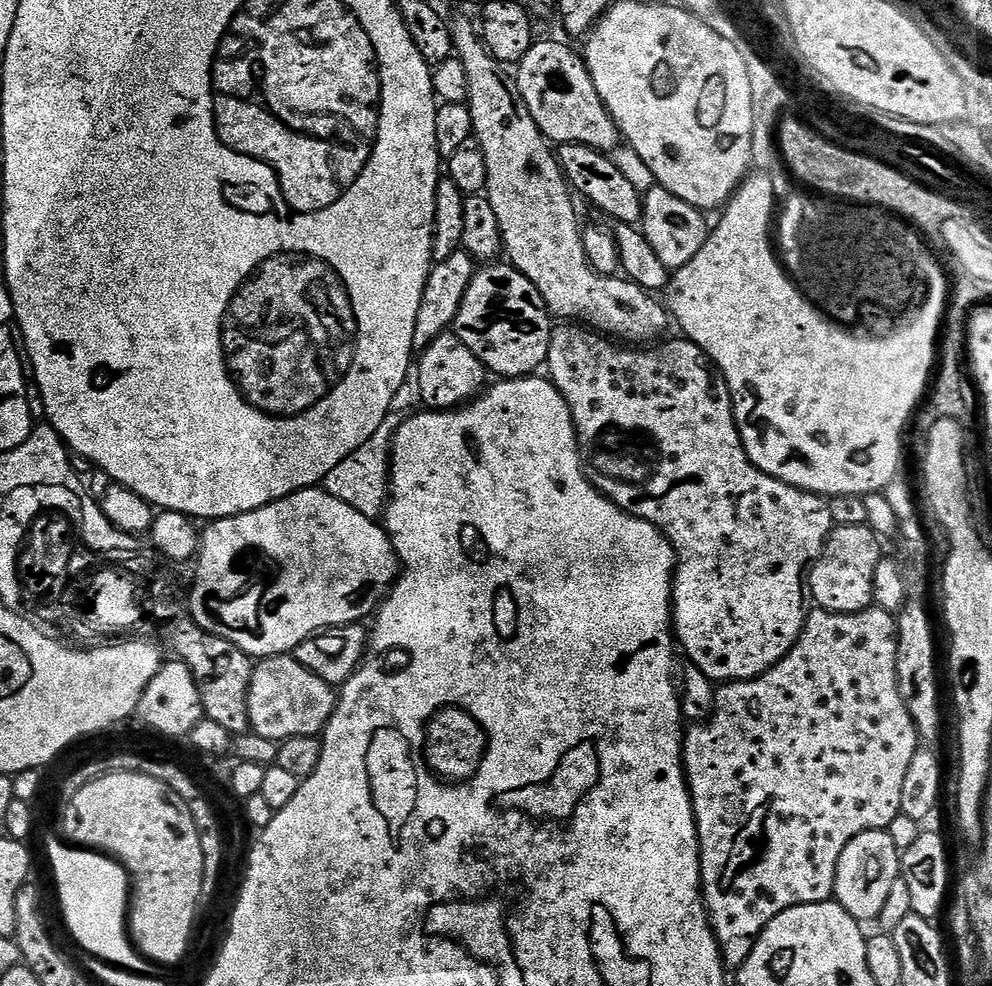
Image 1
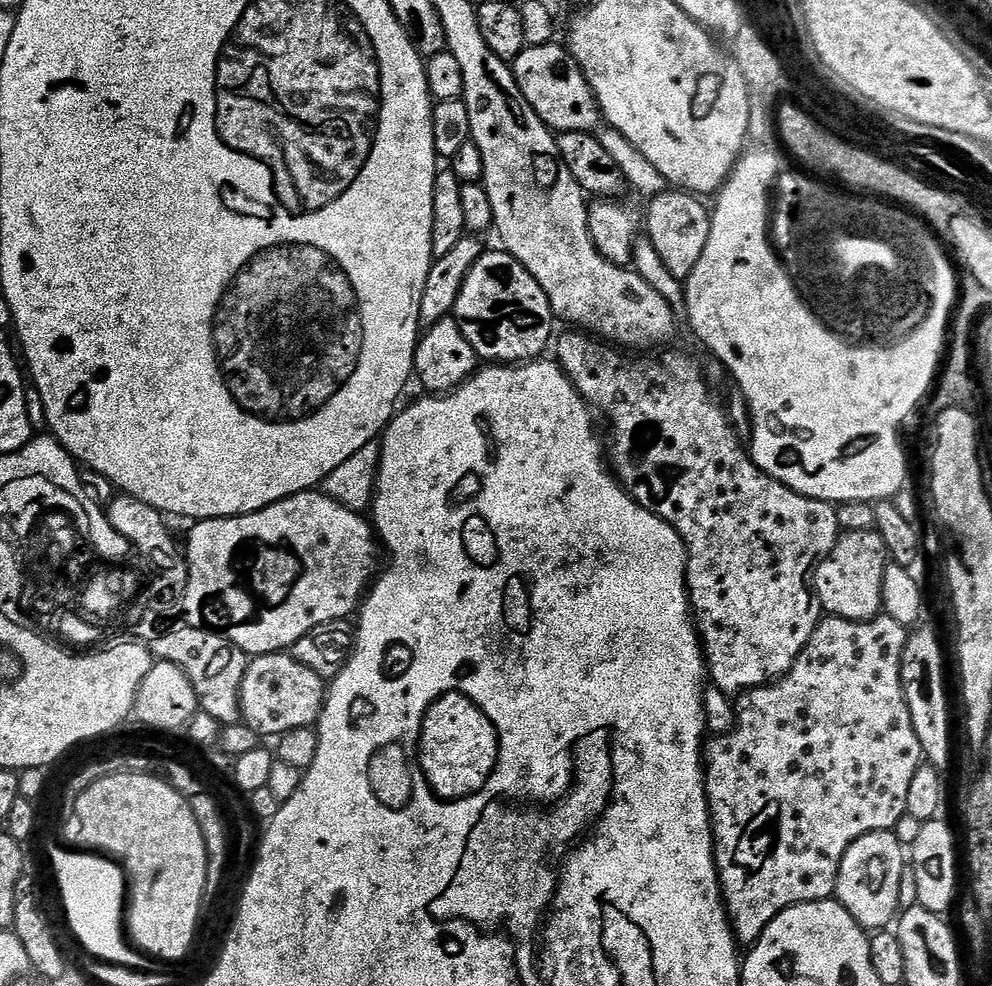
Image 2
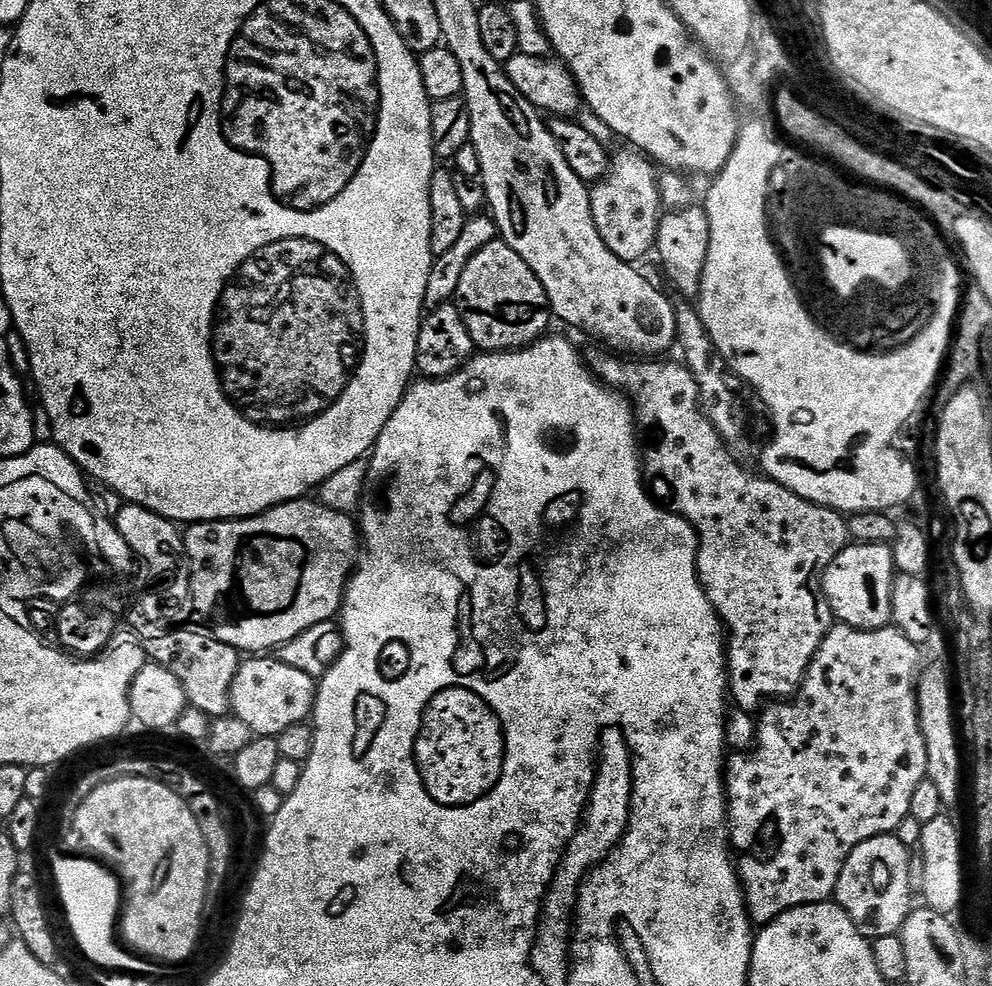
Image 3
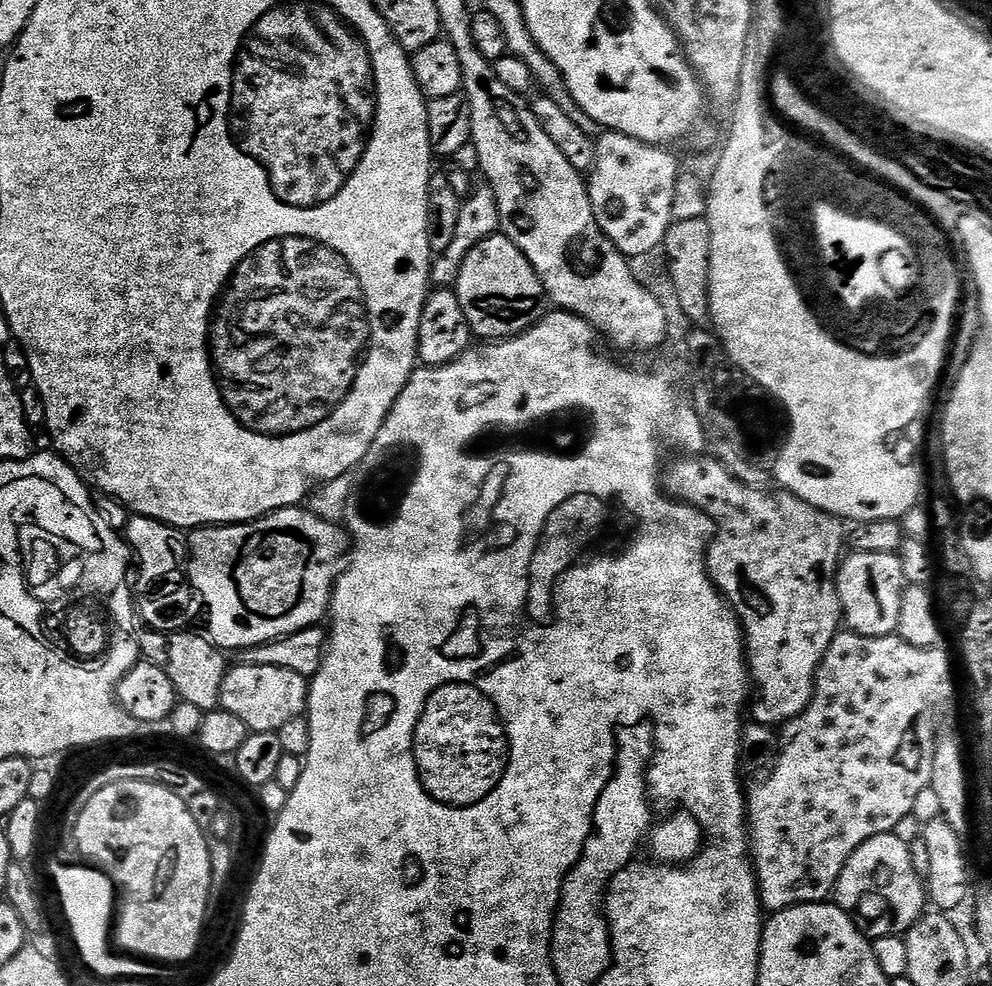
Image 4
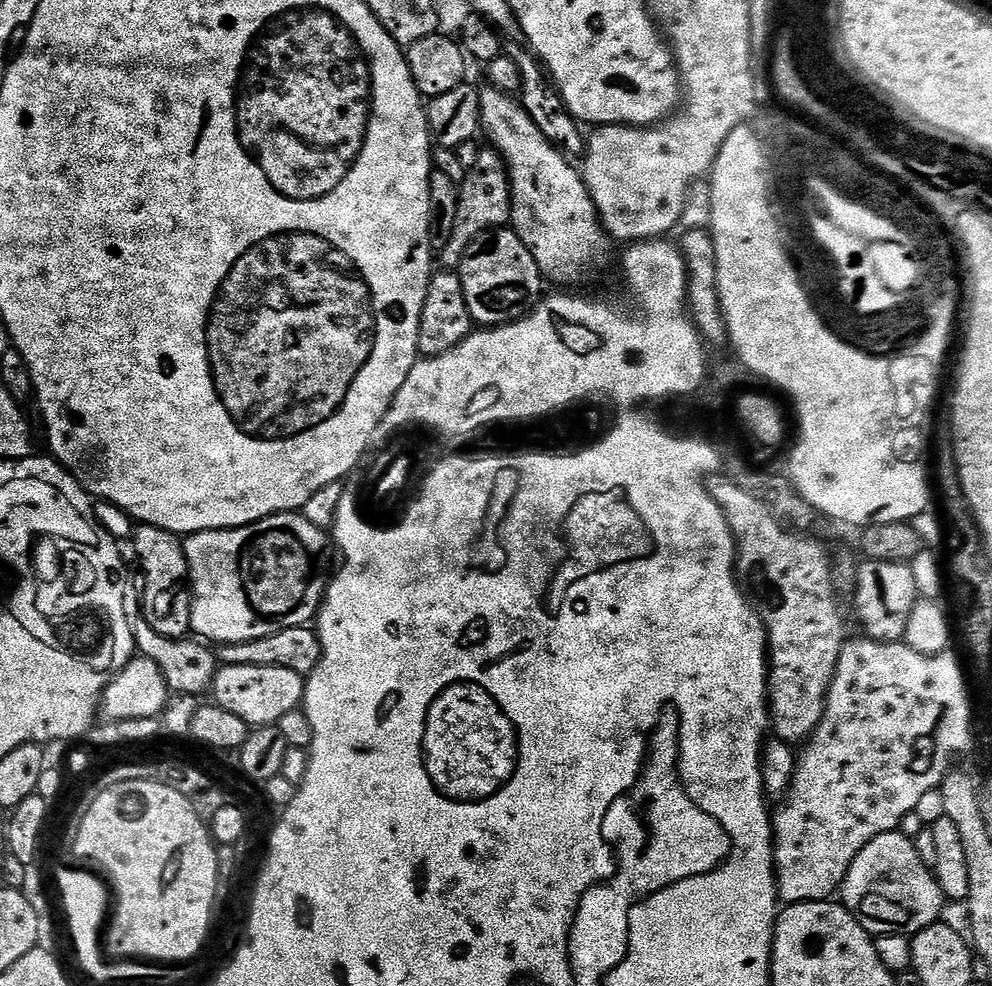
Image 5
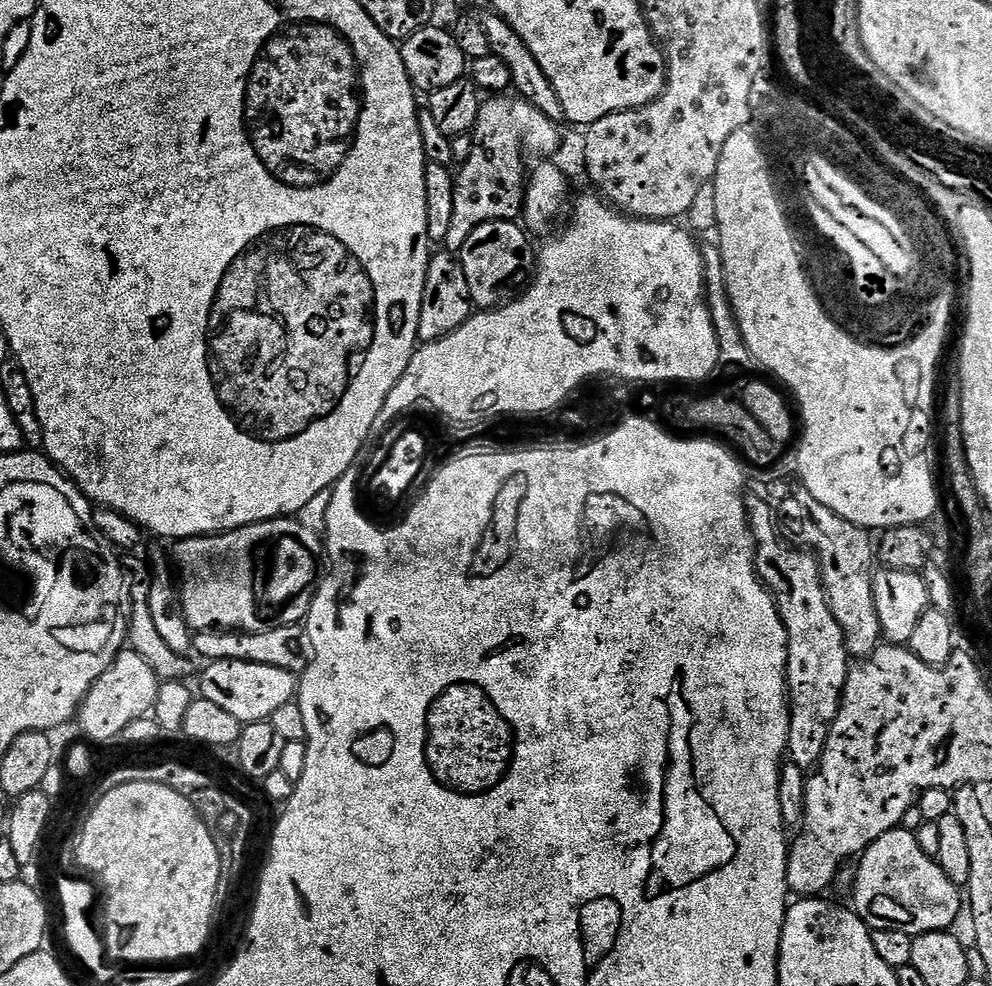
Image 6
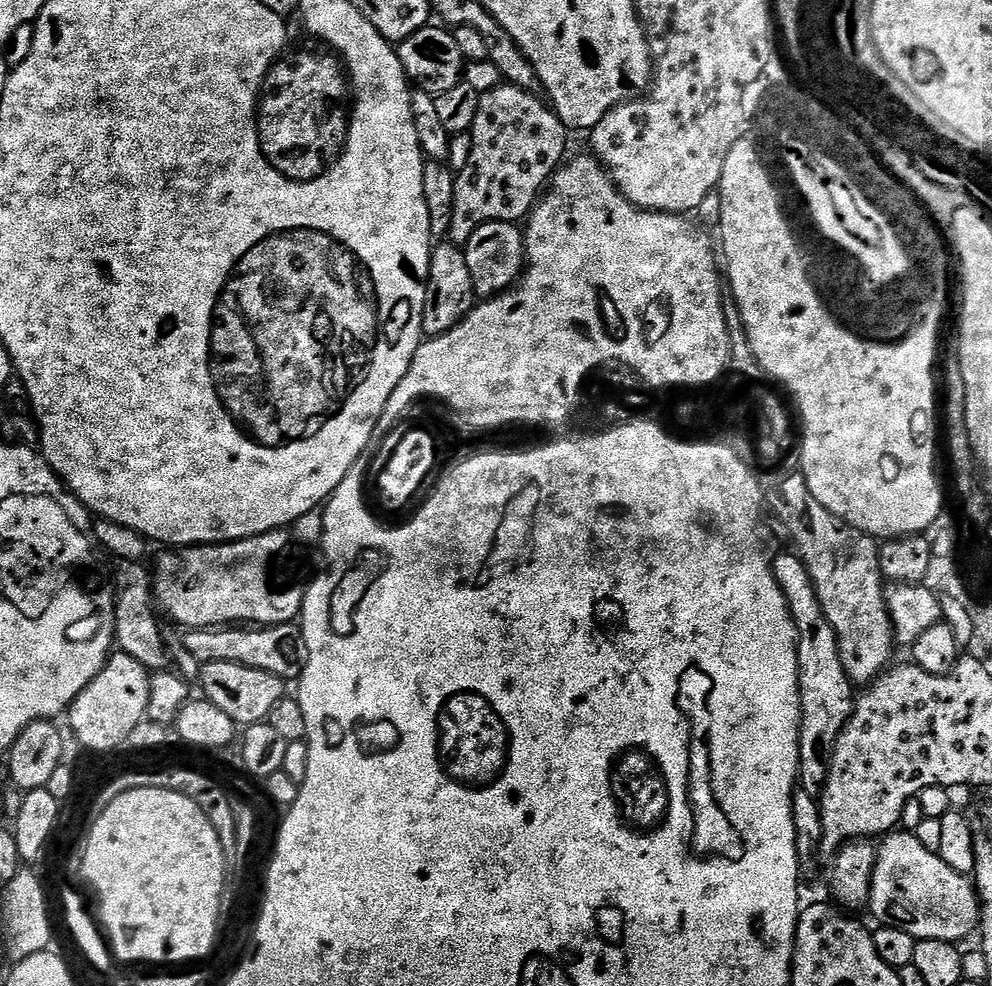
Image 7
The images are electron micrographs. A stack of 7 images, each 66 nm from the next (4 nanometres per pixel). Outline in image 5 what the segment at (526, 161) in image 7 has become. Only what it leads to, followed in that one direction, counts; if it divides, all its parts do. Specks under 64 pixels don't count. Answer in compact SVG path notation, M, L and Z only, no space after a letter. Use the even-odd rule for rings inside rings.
M485 147L478 154L478 162L468 169L466 178L458 186L458 214L454 218L454 234L450 234L450 242L439 253L440 260L445 269L459 269L462 258L474 242L483 232L488 232L491 228L503 228L512 218L512 187L508 181L508 167L504 164L504 159L500 157L495 148Z

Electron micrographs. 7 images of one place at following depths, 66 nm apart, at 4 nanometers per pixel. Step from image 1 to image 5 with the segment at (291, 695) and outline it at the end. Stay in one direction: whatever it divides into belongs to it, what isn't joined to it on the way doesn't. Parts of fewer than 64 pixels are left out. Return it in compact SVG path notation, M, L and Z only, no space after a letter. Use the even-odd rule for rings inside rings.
M224 664L216 669L210 696L215 704L222 706L222 710L230 710L230 714L238 714L238 718L242 718L250 726L274 726L285 714L290 714L290 710L303 705L305 683L305 677L299 676L294 670L286 670L278 666Z

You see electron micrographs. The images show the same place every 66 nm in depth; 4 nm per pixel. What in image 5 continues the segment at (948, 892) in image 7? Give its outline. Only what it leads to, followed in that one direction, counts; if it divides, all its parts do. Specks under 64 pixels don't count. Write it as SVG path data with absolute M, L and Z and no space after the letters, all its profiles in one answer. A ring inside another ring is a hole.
M899 830L874 838L874 842L870 842L861 850L858 858L854 858L838 896L853 918L873 938L886 934L902 934L911 938L917 932L937 923L941 919L940 911L943 910L944 904L946 905L944 891L940 889L940 883L936 880L933 869L923 864L913 841Z

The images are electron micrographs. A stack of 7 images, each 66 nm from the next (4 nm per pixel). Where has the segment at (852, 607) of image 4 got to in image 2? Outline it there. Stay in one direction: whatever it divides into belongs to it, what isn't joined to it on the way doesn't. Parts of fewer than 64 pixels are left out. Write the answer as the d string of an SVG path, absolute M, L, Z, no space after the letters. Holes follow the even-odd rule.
M844 532L834 550L816 566L814 591L821 609L847 620L872 620L881 615L882 574L889 562L888 548L879 532Z

